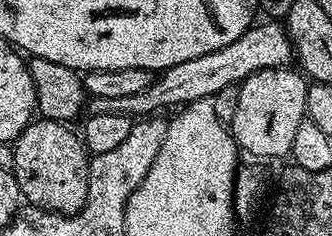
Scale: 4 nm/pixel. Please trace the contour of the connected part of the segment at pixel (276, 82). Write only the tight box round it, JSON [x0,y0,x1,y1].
[230,67,309,157]

